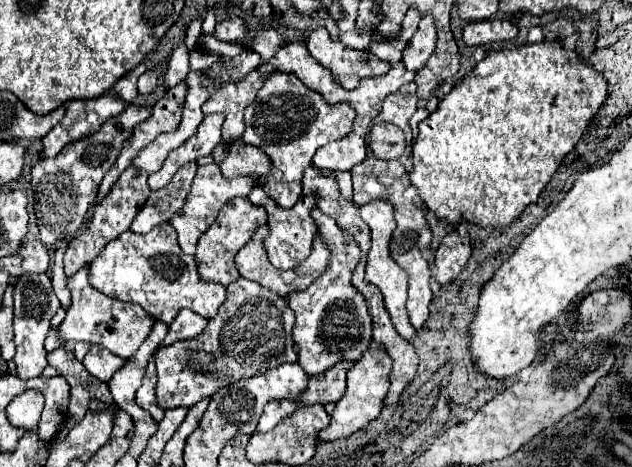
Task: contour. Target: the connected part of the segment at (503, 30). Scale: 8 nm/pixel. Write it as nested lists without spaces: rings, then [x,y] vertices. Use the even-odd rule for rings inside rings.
[[[488,19],[468,23],[464,29],[464,43],[466,45],[482,45],[494,41],[510,41],[518,35],[518,25],[510,19]]]

